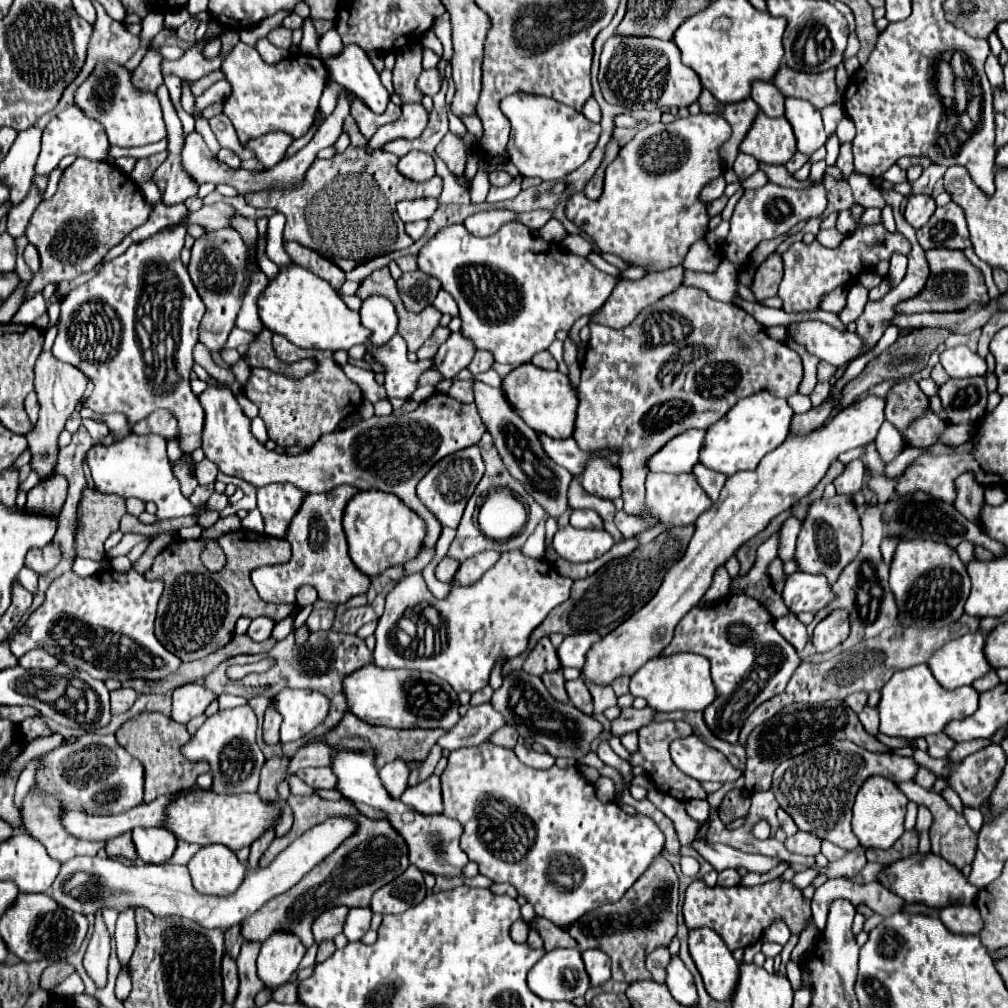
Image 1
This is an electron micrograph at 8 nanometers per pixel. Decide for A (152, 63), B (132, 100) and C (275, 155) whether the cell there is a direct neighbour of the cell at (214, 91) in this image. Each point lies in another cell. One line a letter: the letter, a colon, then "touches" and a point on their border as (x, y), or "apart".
A: apart
B: apart
C: apart

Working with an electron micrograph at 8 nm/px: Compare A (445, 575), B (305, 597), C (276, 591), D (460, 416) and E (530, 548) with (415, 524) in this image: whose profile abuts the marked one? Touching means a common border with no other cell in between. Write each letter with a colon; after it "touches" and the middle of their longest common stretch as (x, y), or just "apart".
A: apart
B: apart
C: touches (347, 540)
D: touches (406, 506)
E: apart

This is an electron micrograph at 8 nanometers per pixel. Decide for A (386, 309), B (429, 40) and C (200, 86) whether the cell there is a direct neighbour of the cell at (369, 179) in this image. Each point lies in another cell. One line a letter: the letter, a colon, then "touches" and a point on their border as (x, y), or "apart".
A: apart
B: apart
C: apart

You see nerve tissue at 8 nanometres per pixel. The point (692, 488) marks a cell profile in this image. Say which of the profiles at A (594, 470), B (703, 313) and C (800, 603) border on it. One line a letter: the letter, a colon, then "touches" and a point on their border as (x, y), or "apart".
A: apart
B: touches (644, 494)
C: apart

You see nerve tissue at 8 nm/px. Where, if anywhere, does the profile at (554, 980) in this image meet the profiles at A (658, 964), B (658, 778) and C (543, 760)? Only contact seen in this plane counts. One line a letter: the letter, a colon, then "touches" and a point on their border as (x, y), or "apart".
A: apart
B: apart
C: apart

